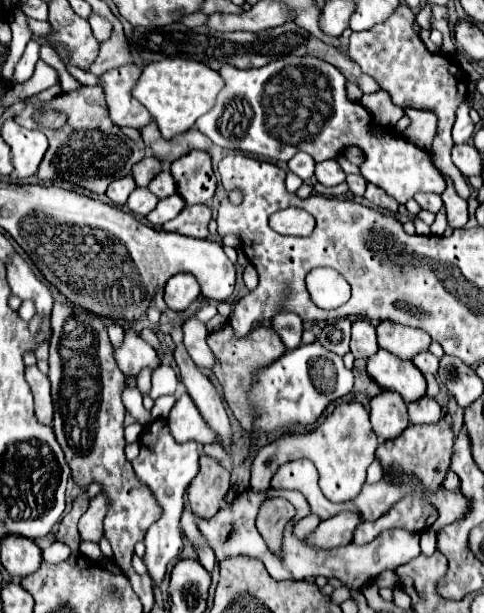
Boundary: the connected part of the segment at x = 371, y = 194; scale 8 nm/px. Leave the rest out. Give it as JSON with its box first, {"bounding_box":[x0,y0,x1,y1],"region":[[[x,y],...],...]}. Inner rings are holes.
{"bounding_box":[365,183,399,213],"region":[[[367,183],[365,199],[367,199],[369,203],[373,203],[375,207],[379,207],[379,209],[387,209],[387,211],[391,211],[391,213],[397,213],[399,203],[397,203],[393,197],[389,197],[389,195],[387,195],[383,189],[375,187],[373,183]]]}

